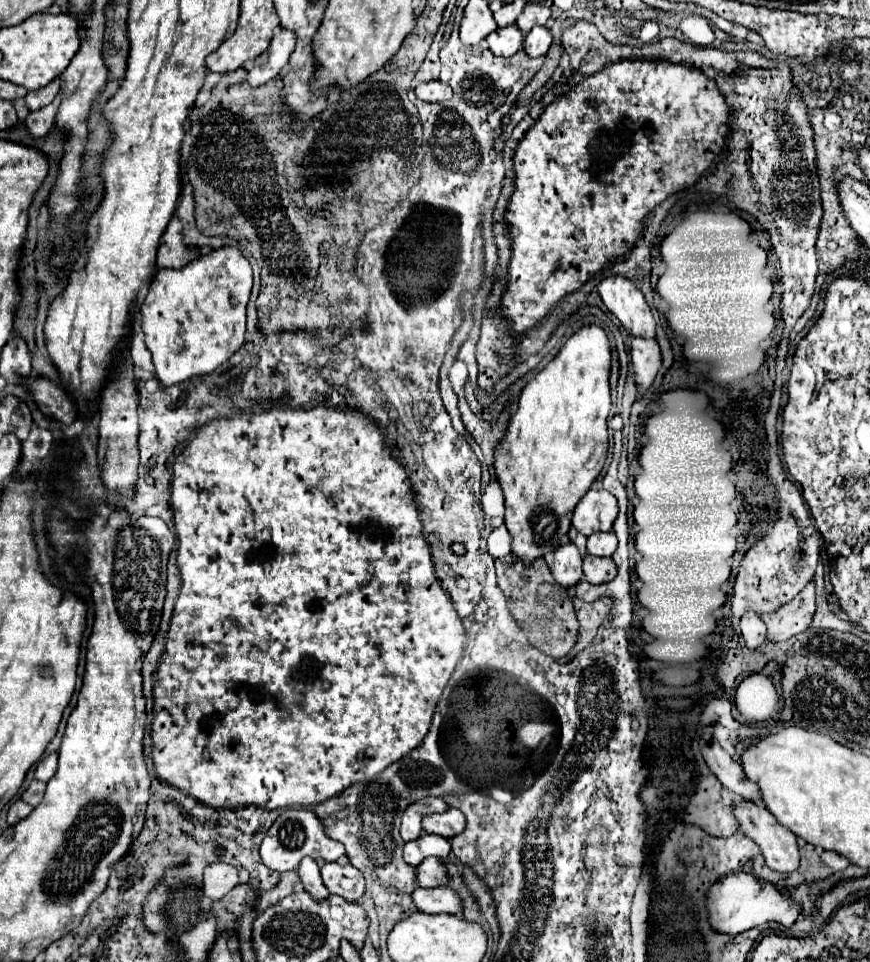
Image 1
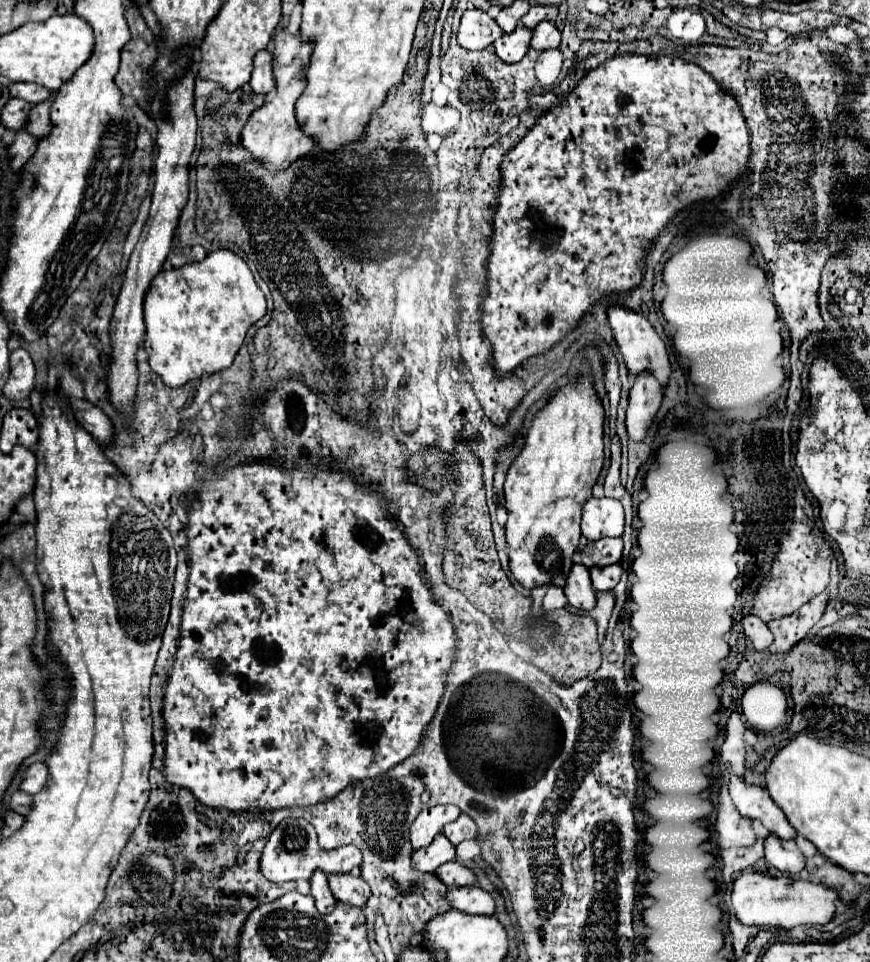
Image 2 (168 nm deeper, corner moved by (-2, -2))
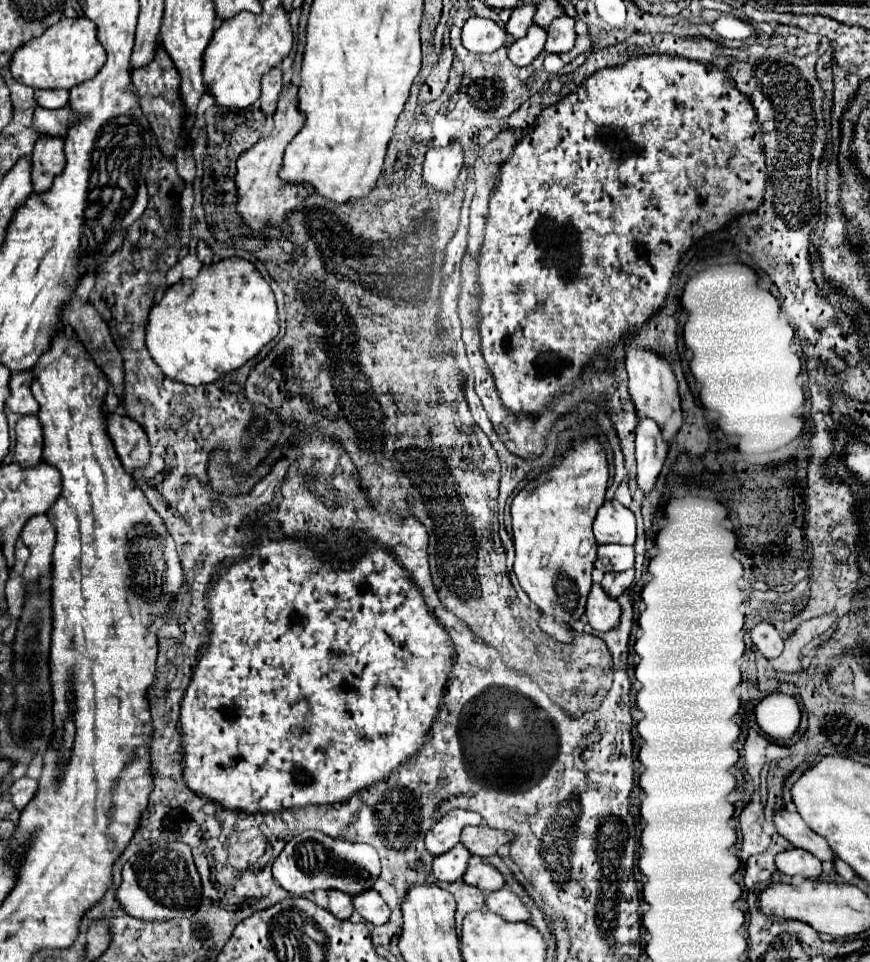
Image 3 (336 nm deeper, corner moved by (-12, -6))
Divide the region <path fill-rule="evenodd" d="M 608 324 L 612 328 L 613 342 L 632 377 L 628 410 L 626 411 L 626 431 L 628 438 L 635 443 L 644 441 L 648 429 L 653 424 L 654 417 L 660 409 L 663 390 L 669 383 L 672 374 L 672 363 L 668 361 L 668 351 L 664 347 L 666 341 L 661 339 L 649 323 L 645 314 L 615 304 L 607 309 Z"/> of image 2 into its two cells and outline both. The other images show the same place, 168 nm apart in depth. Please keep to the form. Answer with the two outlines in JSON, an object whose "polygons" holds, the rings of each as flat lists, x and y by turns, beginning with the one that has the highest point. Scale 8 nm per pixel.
{"polygons":[[[615,304,607,309,608,324,612,328,613,342,618,348,618,351,626,365,629,375,632,378,642,375,643,373,650,374,660,382,660,386,665,389,669,378,672,374,672,363,668,361,668,351,664,347,666,341,661,339,654,330,654,327,649,323,645,314,625,308,619,304]],[[643,373,632,378,625,420,627,435,631,441,644,441,660,409,663,390,660,382,650,374]]]}

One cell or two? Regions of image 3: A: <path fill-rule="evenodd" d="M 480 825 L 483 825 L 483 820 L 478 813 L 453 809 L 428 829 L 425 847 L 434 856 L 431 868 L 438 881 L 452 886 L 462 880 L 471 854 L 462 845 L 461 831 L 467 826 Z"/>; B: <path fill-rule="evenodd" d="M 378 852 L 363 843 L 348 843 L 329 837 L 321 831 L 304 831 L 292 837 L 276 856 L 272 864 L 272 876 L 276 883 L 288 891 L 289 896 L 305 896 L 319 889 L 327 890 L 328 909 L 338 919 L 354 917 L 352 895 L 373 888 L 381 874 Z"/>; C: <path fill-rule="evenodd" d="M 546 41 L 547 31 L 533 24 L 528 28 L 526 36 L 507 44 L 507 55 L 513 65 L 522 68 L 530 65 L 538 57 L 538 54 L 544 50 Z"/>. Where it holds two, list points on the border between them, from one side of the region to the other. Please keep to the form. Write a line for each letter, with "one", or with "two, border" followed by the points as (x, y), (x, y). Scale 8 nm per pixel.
A: two, border (460, 842), (451, 849), (434, 856)
B: two, border (327, 890), (336, 888), (345, 891), (350, 896)
C: one

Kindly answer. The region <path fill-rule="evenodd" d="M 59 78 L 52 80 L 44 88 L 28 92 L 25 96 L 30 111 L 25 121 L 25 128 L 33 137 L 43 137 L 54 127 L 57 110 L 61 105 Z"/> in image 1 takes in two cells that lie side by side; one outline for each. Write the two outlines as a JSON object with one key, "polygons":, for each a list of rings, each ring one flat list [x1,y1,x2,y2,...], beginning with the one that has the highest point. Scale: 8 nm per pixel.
{"polygons":[[[59,78,52,80,51,84,45,85,44,88,28,92,25,96,26,105,29,111,36,111,49,105,59,94]],[[58,94,56,98,49,105,44,108,30,111,25,121,25,128,33,137,43,137,54,127,57,110,61,105,61,95]]]}

